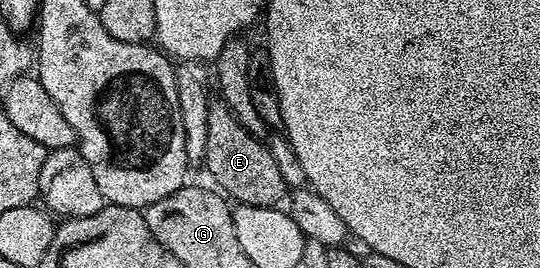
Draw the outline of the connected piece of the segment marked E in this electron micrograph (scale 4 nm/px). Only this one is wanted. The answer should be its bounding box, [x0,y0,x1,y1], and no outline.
[202,103,288,206]

